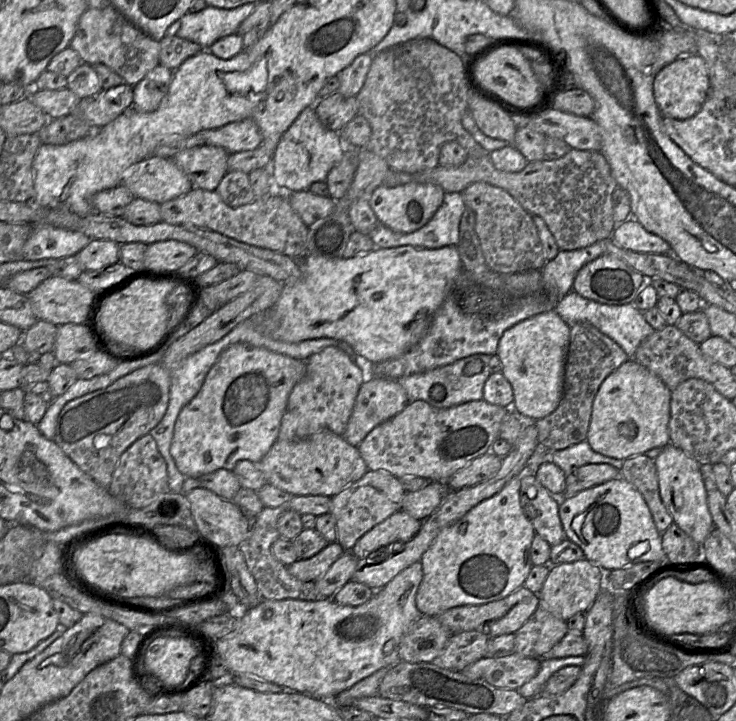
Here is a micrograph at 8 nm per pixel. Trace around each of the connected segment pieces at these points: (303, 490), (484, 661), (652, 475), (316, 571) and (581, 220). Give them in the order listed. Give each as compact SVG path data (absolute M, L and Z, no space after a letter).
M322 430L299 441L276 440L269 452L256 464L268 484L293 496L322 495L331 498L347 486L358 481L368 471L357 447L349 444L343 436L329 430Z
M512 653L484 657L465 667L461 673L470 679L484 680L497 688L517 690L535 677L540 667L541 659Z
M644 454L624 460L620 477L632 484L645 499L657 530L662 534L674 523L673 517L664 505L659 489L655 461Z
M338 542L329 543L308 559L299 559L287 565L288 572L301 581L315 581L321 577L345 550Z
M571 149L566 155L556 160L528 162L526 167L516 173L504 172L494 167L489 154L484 156L468 155L466 161L457 167L436 166L433 169L408 174L389 170L382 184L396 187L407 183L428 183L440 186L445 192L460 192L476 182L485 182L507 191L528 213L541 217L552 233L557 246L562 251L571 251L591 246L611 238L617 224L613 219L613 192L618 186L611 173L611 168L601 152Z

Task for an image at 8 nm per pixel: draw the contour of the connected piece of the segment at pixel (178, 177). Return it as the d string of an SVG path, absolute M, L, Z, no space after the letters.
M150 156L124 173L122 185L135 198L162 204L190 192L193 185L172 158Z

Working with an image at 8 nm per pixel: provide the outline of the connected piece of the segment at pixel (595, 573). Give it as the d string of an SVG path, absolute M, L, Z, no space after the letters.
M587 559L549 565L550 571L538 593L540 605L553 616L567 621L577 613L585 613L606 585L606 573Z

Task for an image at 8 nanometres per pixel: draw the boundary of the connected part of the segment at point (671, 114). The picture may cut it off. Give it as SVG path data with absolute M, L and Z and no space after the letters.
M698 54L682 56L665 66L655 77L653 93L655 102L664 117L687 120L696 115L706 101L711 89L704 59Z

